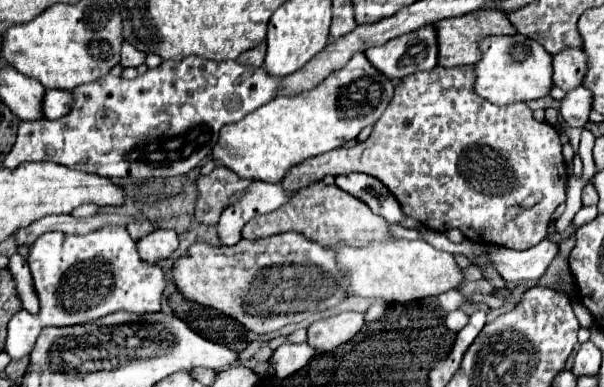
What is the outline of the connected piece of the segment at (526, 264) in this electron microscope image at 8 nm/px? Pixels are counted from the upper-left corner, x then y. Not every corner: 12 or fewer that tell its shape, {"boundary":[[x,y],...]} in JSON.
{"boundary":[[426,231],[432,247],[490,263],[504,281],[540,279],[558,245],[544,239],[526,251],[486,243],[452,243]]}

